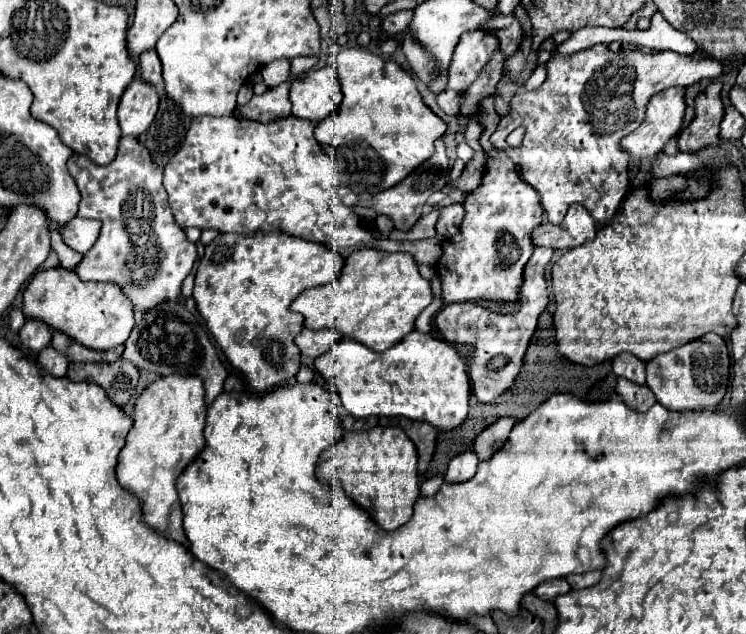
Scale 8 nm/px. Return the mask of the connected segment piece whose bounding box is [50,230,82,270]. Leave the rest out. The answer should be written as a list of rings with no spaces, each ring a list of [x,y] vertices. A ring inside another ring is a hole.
[[[50,230],[50,236],[52,236],[52,248],[54,248],[54,252],[56,252],[58,258],[60,258],[60,264],[62,264],[64,268],[74,270],[76,264],[82,260],[82,254],[74,252],[72,248],[68,248],[68,246],[62,242],[62,238],[60,238],[60,234],[58,234],[56,230]]]

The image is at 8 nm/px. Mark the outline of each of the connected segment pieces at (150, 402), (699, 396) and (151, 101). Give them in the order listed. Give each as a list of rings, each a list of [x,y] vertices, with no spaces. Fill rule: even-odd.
[[[160,376],[148,384],[134,402],[134,426],[126,436],[126,446],[122,448],[116,466],[120,486],[142,500],[146,524],[180,544],[186,544],[186,536],[182,530],[176,480],[204,448],[204,422],[204,382],[194,376]]]
[[[712,334],[712,338],[692,340],[680,348],[666,354],[658,354],[646,364],[648,388],[654,392],[656,400],[670,410],[698,410],[714,408],[724,398],[730,378],[730,356],[728,346],[722,336]]]
[[[132,80],[124,90],[118,106],[118,122],[124,136],[140,136],[154,122],[160,96],[152,84]]]

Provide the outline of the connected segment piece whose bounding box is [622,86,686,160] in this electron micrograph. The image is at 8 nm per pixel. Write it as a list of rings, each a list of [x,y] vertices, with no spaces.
[[[674,86],[674,88],[666,88],[658,94],[654,94],[650,98],[648,110],[646,110],[646,118],[644,122],[626,138],[622,138],[622,148],[628,154],[628,158],[642,158],[642,156],[656,156],[658,152],[662,152],[664,144],[678,134],[682,120],[684,120],[684,112],[686,112],[686,88]]]

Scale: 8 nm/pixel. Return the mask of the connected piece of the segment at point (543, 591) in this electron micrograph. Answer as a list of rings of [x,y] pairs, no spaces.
[[[562,578],[562,580],[544,580],[542,584],[538,584],[538,588],[534,588],[534,594],[542,600],[554,600],[560,594],[570,592],[570,584]]]

